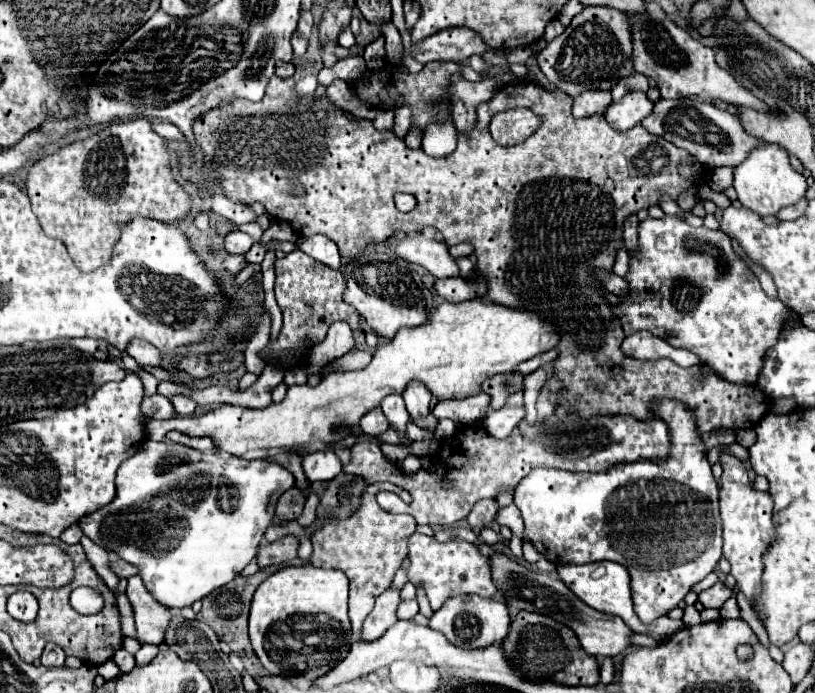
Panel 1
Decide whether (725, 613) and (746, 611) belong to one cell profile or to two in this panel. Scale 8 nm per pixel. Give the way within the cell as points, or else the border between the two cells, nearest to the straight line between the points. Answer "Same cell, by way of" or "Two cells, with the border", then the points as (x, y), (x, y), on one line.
Two cells, with the border (738, 593), (737, 603), (740, 608), (740, 619)

